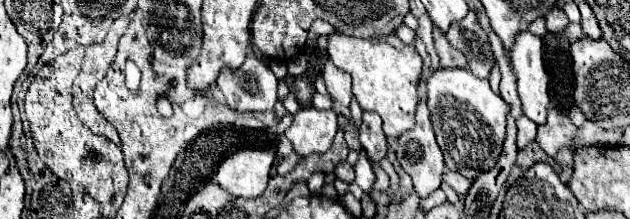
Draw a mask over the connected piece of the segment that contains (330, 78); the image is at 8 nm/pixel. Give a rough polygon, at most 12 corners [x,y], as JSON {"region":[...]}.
{"region":[[325,63],[327,93],[347,107],[353,97],[349,75]]}

